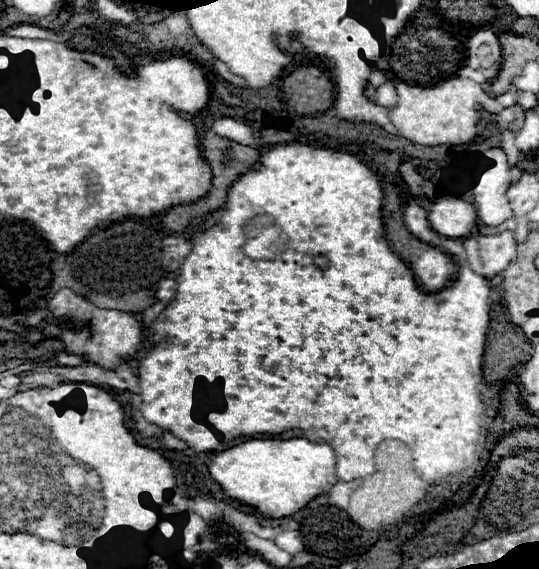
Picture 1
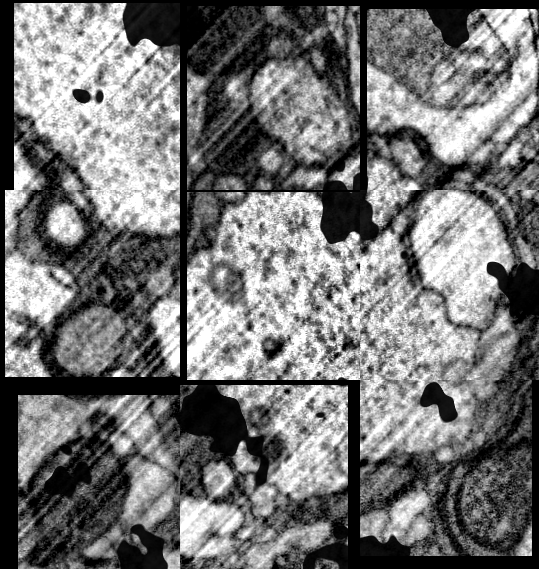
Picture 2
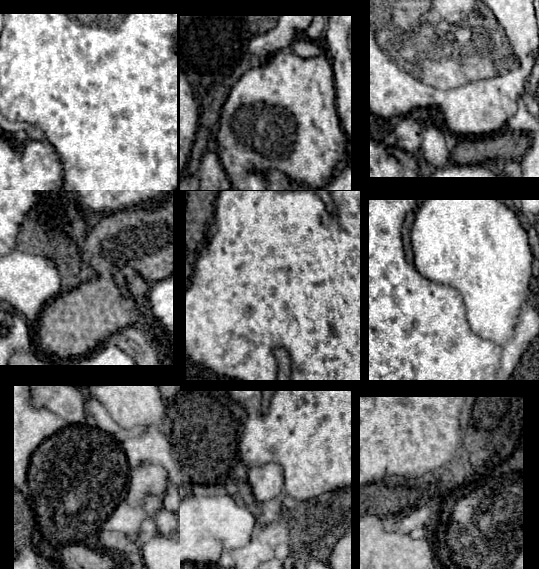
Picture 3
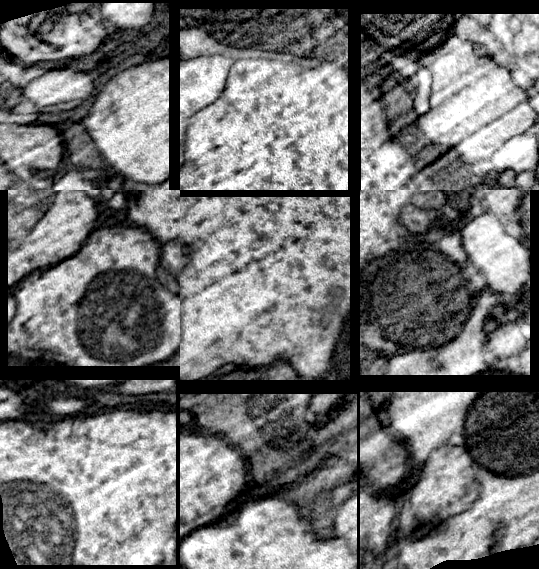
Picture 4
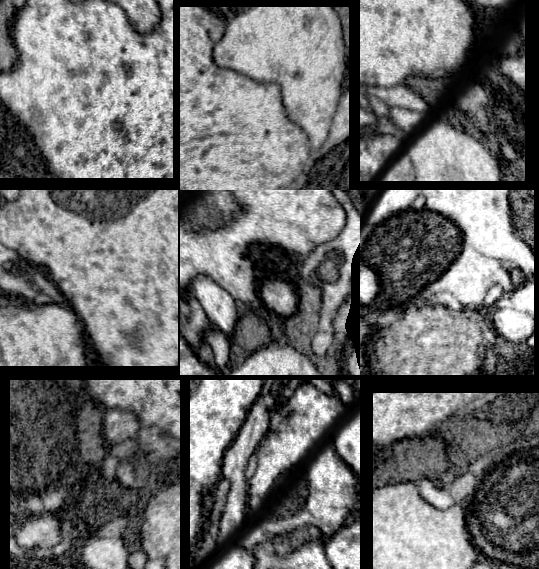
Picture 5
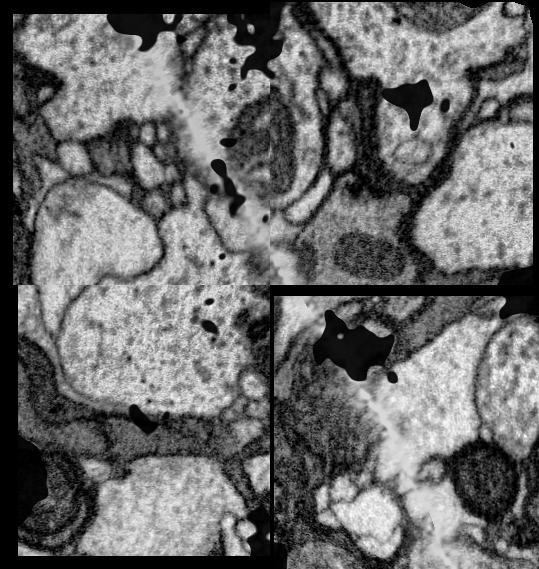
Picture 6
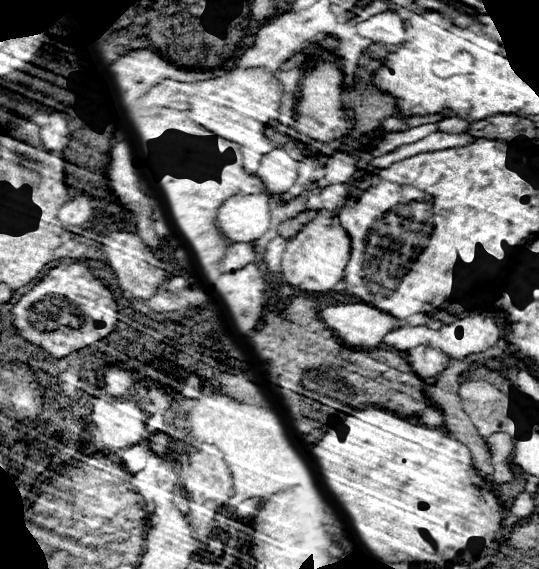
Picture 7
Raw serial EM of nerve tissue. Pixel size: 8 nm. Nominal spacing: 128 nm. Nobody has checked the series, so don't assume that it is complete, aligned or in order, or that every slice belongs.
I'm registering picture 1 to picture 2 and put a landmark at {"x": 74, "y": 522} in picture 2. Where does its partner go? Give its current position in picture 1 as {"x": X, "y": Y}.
{"x": 457, "y": 41}

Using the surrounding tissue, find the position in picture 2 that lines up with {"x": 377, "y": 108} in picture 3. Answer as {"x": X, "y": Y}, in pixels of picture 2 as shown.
{"x": 374, "y": 130}

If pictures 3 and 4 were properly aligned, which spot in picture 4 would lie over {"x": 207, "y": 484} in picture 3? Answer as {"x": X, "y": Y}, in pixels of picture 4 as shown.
{"x": 458, "y": 271}

